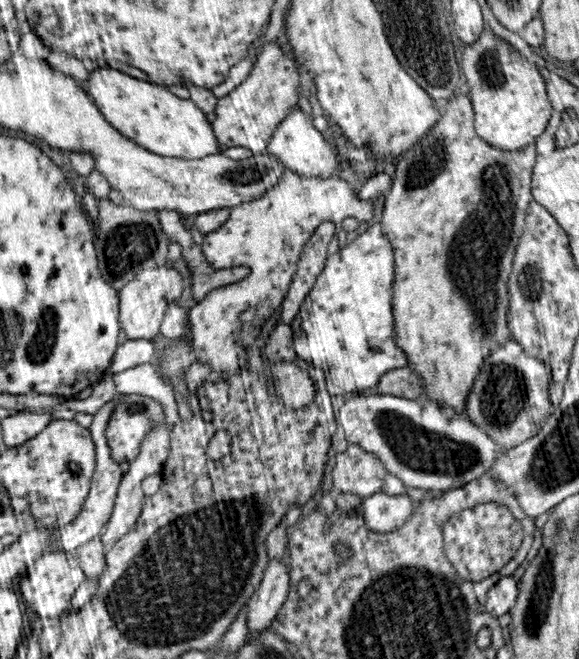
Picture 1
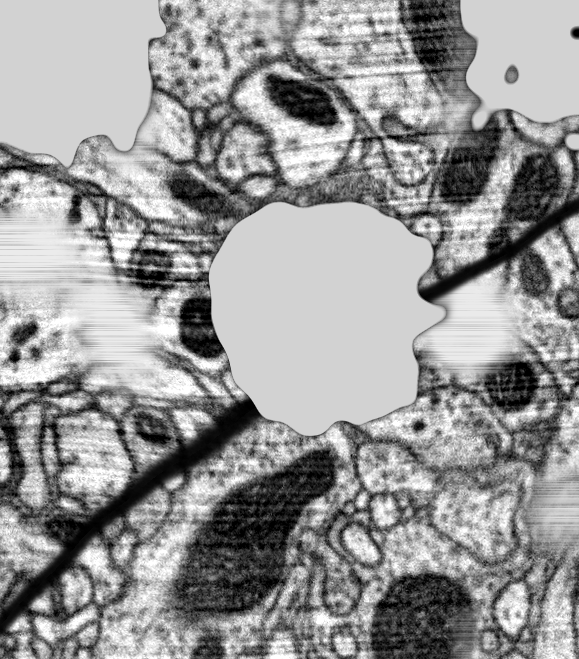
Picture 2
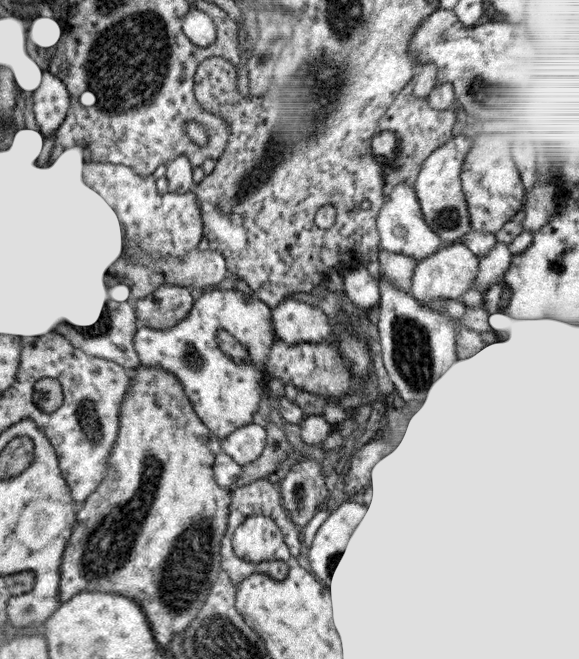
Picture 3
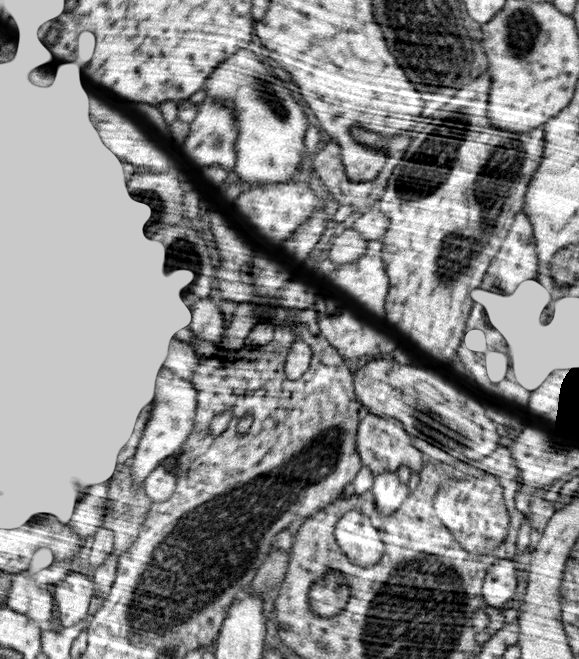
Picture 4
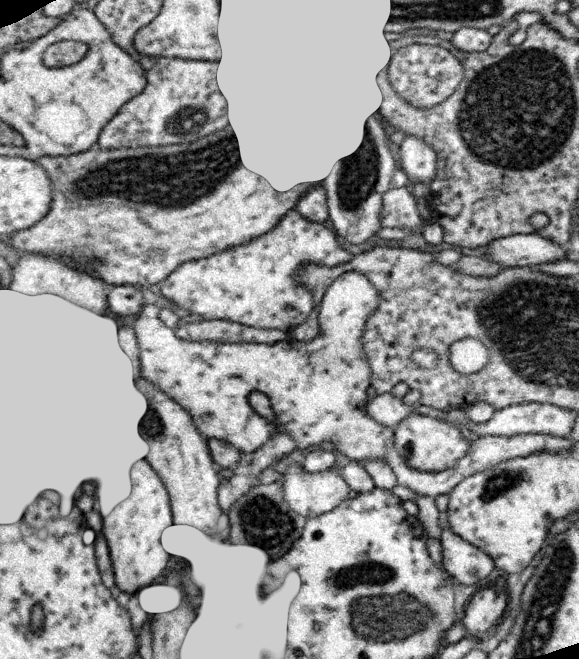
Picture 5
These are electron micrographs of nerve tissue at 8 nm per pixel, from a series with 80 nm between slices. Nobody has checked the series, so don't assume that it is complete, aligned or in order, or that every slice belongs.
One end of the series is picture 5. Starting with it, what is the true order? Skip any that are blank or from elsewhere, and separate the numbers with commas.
5, 1, 4, 2, 3

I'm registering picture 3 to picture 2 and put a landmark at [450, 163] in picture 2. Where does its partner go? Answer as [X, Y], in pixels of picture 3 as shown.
[218, 542]

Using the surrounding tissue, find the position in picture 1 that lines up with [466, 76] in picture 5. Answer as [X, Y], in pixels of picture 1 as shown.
[466, 584]

